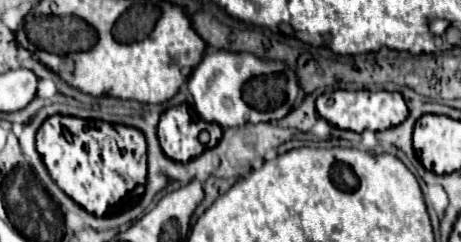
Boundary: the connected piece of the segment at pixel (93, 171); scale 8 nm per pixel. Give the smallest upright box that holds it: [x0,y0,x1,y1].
[36,115,146,217]

